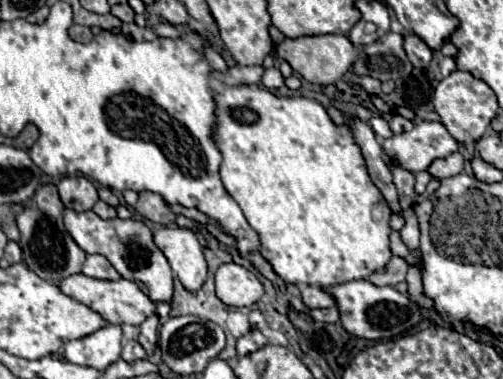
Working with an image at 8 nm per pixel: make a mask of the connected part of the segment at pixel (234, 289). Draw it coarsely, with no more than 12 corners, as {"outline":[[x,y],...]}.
{"outline":[[239,264],[215,272],[217,298],[227,306],[251,306],[261,282]]}

